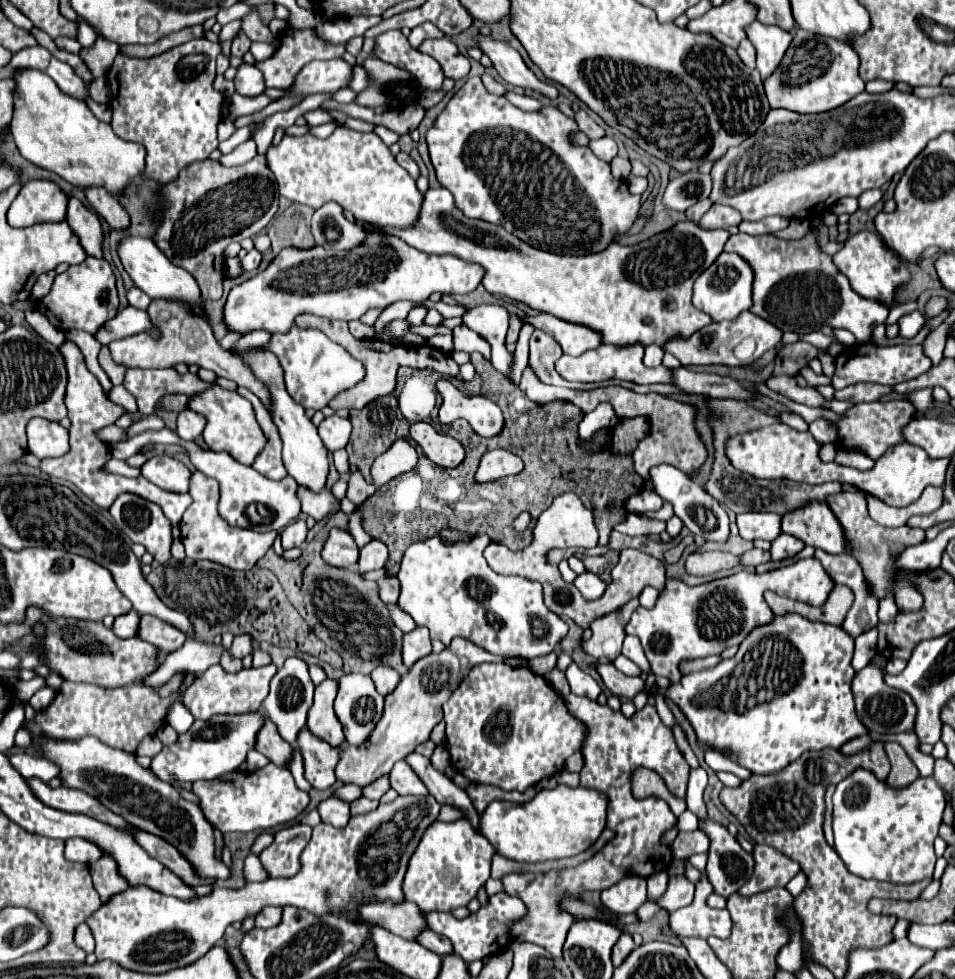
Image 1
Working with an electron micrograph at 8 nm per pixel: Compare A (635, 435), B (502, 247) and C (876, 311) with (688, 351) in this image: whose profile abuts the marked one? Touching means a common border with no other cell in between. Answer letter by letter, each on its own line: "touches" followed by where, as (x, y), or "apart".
A: apart
B: touches (687, 337)
C: touches (766, 320)

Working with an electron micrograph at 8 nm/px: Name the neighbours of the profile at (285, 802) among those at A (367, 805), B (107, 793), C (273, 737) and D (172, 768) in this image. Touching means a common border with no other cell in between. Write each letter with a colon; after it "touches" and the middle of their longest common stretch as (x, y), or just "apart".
A: apart
B: touches (203, 814)
C: touches (277, 765)
D: touches (216, 778)

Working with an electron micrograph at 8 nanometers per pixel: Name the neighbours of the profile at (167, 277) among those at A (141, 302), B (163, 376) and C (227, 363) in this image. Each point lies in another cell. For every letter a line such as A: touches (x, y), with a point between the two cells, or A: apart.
A: touches (143, 291)
B: apart
C: touches (182, 302)

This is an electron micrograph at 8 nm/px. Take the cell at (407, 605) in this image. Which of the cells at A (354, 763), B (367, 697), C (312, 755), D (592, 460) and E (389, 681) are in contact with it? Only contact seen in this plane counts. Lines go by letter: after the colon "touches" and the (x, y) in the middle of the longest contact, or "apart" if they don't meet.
A: touches (476, 645)
B: apart
C: apart
D: touches (408, 547)
E: apart

